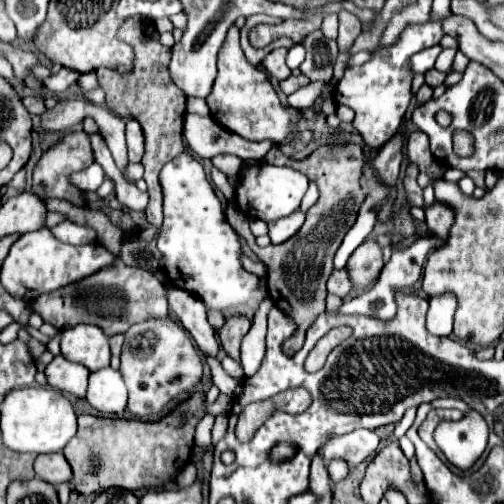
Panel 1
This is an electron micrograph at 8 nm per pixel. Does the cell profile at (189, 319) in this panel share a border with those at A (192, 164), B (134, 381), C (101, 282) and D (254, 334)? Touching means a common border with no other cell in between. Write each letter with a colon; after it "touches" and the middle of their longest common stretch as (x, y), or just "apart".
A: touches (194, 294)
B: touches (190, 335)
C: touches (167, 298)
D: apart

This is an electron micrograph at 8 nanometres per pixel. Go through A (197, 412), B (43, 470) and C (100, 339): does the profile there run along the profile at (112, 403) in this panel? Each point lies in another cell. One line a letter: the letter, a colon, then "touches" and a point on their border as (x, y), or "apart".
A: touches (110, 415)
B: apart
C: touches (100, 369)

